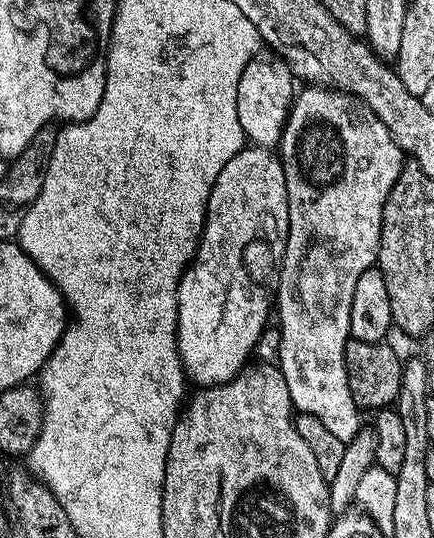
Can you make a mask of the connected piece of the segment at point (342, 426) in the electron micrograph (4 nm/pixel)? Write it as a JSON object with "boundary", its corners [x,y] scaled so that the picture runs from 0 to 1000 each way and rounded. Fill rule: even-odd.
{"boundary":[[[700,160],[694,165],[694,171],[689,165],[680,173],[673,197],[664,203],[664,225],[654,230],[654,247],[645,251],[641,270],[641,288],[659,323],[659,368],[668,383],[664,448],[641,493],[641,533],[631,543],[631,565],[641,580],[645,572],[645,597],[641,597],[645,667],[641,682],[659,703],[659,719],[668,723],[675,760],[684,768],[724,770],[724,777],[733,777],[733,784],[742,784],[742,792],[751,792],[751,799],[765,801],[776,814],[788,814],[788,822],[797,827],[816,814],[816,807],[829,803],[834,794],[834,783],[829,783],[834,762],[816,747],[816,740],[806,740],[806,717],[793,678],[793,645],[806,628],[806,561],[816,561],[816,532],[825,526],[825,517],[834,517],[839,504],[869,489],[876,474],[880,390],[889,383],[889,368],[899,361],[908,338],[917,338],[922,320],[935,303],[935,286],[917,271],[917,264],[908,264],[899,242],[889,242],[889,234],[880,234],[871,212],[862,212],[862,204],[853,204],[853,197],[843,197],[820,178],[806,178],[800,171],[776,171],[772,164]]]}

